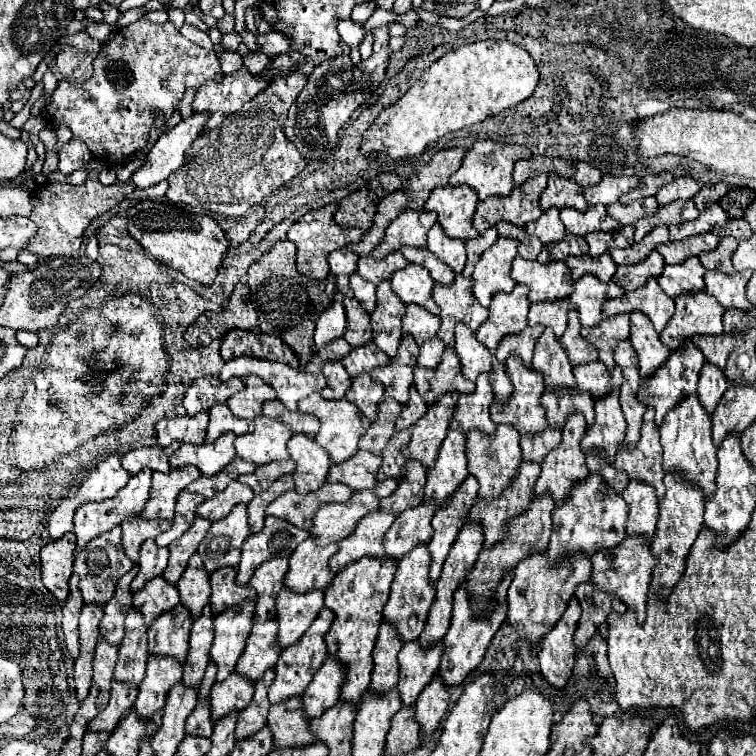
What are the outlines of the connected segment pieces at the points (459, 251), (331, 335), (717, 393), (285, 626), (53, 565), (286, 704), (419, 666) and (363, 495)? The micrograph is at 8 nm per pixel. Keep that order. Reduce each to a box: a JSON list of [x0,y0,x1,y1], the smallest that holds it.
[[427,223,465,273],[315,299,347,349],[697,363,729,415],[275,589,323,649],[41,533,73,601],[267,697,315,747],[397,641,443,705],[309,489,379,545]]

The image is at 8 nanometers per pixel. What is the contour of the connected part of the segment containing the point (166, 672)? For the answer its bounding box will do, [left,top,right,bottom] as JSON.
[135,657,181,719]

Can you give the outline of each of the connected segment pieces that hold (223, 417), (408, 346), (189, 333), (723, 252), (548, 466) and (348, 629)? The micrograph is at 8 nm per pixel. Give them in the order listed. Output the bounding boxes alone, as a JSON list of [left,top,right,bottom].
[[205,403,253,443],[369,335,419,405],[185,285,257,347],[699,237,737,275],[535,415,589,503],[325,557,397,703]]

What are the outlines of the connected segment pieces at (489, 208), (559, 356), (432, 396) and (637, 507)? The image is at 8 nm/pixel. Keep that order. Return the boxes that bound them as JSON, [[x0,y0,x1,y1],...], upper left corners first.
[[473,175,547,233],[533,329,575,391],[415,347,475,405],[623,481,659,543]]

